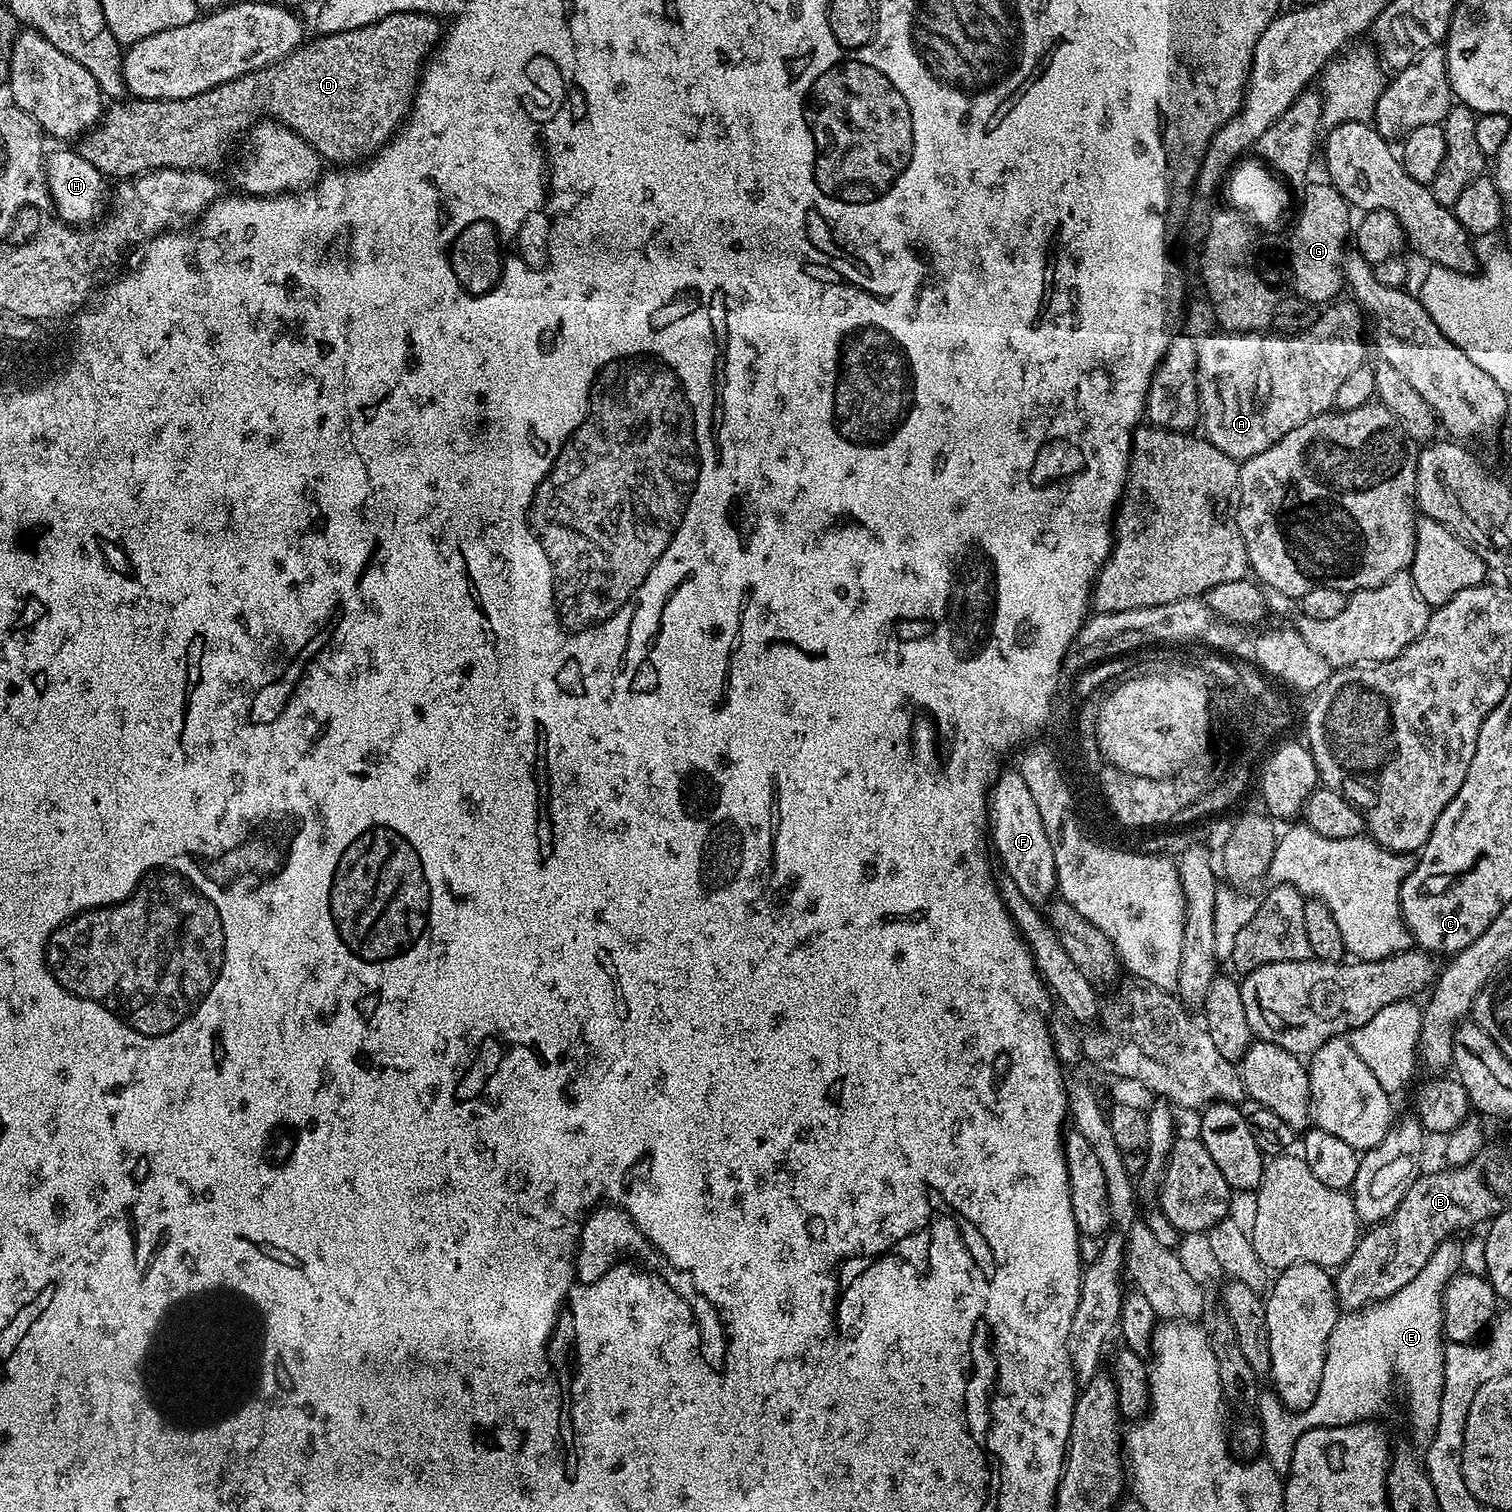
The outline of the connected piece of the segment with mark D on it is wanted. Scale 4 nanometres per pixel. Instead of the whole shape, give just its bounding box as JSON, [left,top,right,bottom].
[78,12,442,182]

